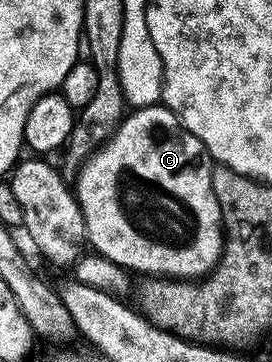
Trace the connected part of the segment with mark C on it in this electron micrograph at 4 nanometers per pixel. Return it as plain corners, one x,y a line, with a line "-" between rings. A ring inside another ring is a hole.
165,105
139,107
131,110
123,118
122,122
119,123
113,135
76,172
76,178
78,178
78,187
76,183
76,198
84,217
86,238
89,246
97,254
103,255
108,261
112,261
117,267
121,267
127,272
144,271
142,273
148,277
194,279
207,276
218,263
218,259
222,255
222,245
224,242
222,210
216,201
216,193
212,189
213,172
212,160
210,154
206,152
205,145
187,127
183,127
178,117
173,115

